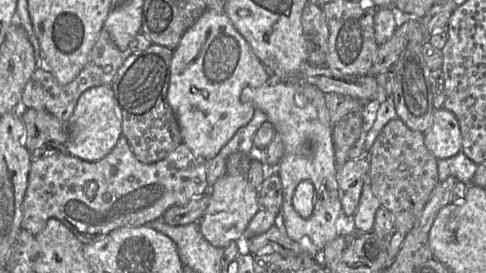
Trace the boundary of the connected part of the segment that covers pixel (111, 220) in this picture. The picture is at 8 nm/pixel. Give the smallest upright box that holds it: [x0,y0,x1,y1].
[21,135,209,244]

